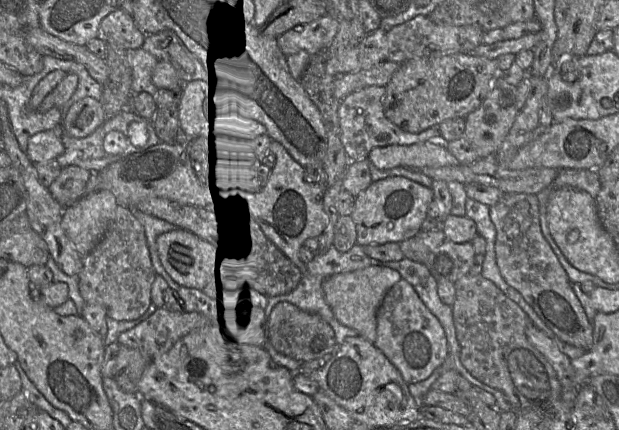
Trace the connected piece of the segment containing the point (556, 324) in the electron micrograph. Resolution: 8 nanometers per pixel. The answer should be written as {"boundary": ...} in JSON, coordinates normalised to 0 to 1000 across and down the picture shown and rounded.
{"boundary":[[[814,449],[806,467],[792,481],[790,500],[801,530],[801,612],[817,658],[845,688],[869,737],[901,788],[952,816],[960,800],[958,758],[926,677],[924,656],[914,630],[876,544],[868,453],[855,449]]]}

